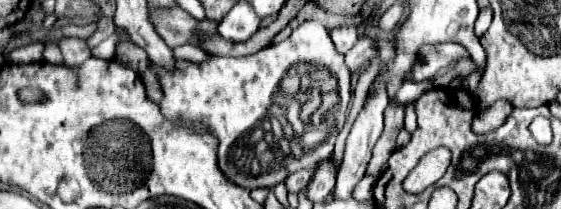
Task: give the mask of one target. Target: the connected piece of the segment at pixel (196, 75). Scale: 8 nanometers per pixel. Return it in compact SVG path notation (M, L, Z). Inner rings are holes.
M318 20L302 22L290 34L290 38L286 38L280 44L270 44L256 54L242 56L242 58L228 58L228 56L218 58L218 56L214 56L214 58L210 58L202 64L192 64L192 62L186 62L186 60L178 60L176 68L178 68L176 72L162 72L162 68L154 66L154 70L160 76L162 90L164 90L164 100L160 102L162 112L170 120L182 118L186 122L196 124L198 128L202 128L202 124L208 126L212 130L212 134L216 134L216 138L220 140L218 164L220 164L222 172L226 174L226 178L232 180L234 184L238 184L242 188L248 188L248 190L254 190L254 188L260 188L260 186L272 188L278 182L284 182L290 172L294 172L298 168L314 168L314 164L320 158L332 156L336 134L342 130L346 104L350 100L350 72L344 64L344 56L334 50L330 34L326 32L326 28ZM302 62L322 65L338 80L340 120L336 120L334 132L324 132L324 138L322 138L320 144L316 144L316 148L304 152L300 158L284 156L282 162L274 162L270 172L260 172L260 174L254 176L250 172L250 154L254 154L256 144L250 142L252 140L250 136L252 136L256 124L266 118L268 108L272 104L272 96L278 92L286 72L294 64L302 64Z

